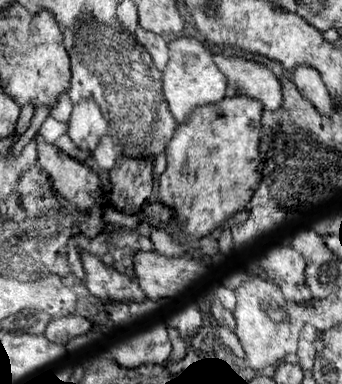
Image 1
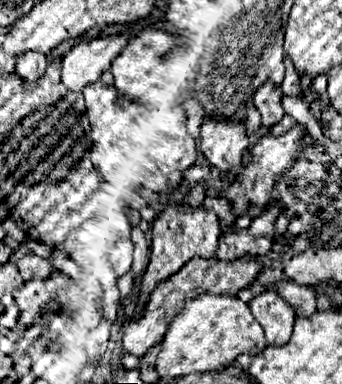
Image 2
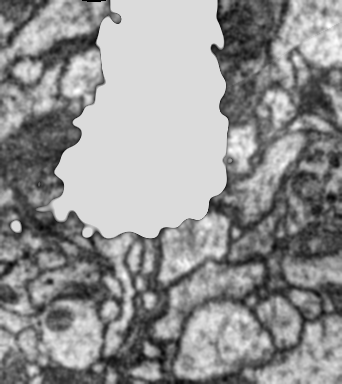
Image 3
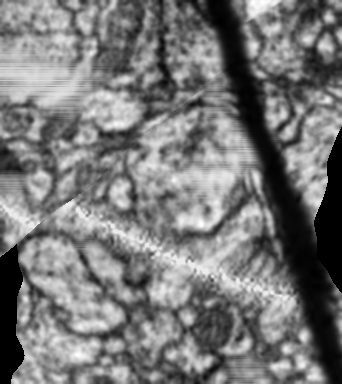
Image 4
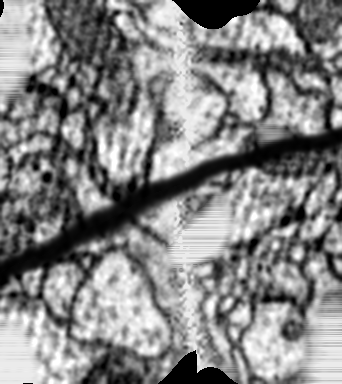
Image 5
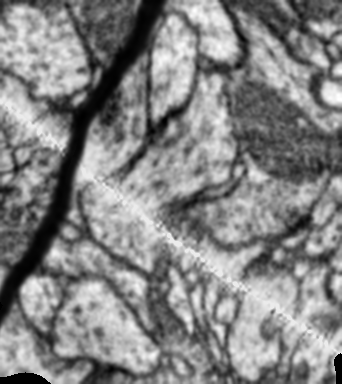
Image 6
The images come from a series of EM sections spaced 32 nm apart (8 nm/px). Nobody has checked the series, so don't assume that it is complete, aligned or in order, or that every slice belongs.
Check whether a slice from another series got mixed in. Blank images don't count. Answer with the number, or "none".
4

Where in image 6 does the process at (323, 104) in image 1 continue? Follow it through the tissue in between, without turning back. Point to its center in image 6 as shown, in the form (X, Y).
(307, 50)

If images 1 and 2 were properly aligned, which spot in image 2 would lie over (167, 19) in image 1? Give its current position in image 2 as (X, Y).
(187, 18)

